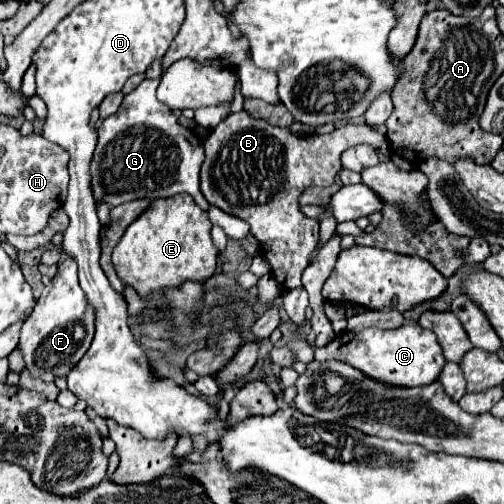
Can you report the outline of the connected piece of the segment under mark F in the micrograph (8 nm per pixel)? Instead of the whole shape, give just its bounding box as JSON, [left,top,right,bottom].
[20,257,96,381]

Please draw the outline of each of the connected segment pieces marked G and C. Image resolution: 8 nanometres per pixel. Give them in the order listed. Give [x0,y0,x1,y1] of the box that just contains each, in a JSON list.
[[90,79,210,211],[314,321,446,387]]

